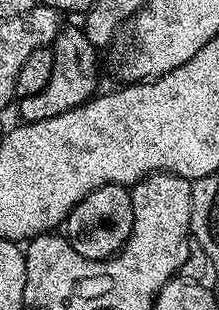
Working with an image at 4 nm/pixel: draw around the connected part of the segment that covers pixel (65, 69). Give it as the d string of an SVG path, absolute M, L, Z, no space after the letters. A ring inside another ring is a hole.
M60 28L56 35L53 48L53 76L49 78L49 87L37 95L29 95L18 102L19 113L24 122L40 121L41 119L53 119L65 111L69 111L78 105L84 105L92 97L96 96L99 85L99 73L95 70L95 53L97 46L89 43L89 39L83 33L82 28Z

